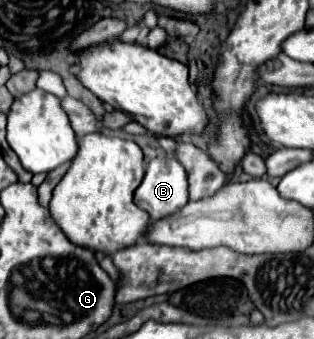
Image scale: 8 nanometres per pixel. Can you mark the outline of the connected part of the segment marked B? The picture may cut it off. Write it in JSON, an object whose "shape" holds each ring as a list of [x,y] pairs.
{"shape":[[[170,154],[152,158],[148,162],[142,184],[134,192],[134,202],[138,208],[146,210],[152,220],[164,218],[166,214],[172,214],[172,212],[178,212],[188,202],[188,182],[186,182],[186,172],[184,172],[182,164],[178,164],[178,160]]]}

